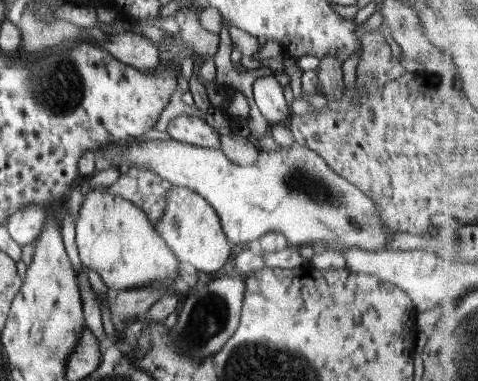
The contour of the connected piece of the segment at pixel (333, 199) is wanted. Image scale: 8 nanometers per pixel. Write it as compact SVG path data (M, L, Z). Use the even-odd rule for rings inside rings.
M129 139L122 143L108 145L95 152L97 172L111 166L122 170L126 165L134 164L138 168L152 170L173 186L196 191L213 207L220 219L221 228L232 245L249 243L252 240L260 239L265 233L281 233L288 245L297 248L303 244L324 243L324 247L330 247L330 250L344 251L348 247L356 247L365 254L371 254L374 251L386 250L386 243L392 237L393 232L383 225L374 202L363 191L344 179L344 176L332 171L318 153L297 142L292 143L289 147L279 147L272 153L262 150L258 160L247 166L230 162L221 149L202 148L176 140L145 140L137 144L128 142ZM123 144L129 144L129 146L121 150Z

